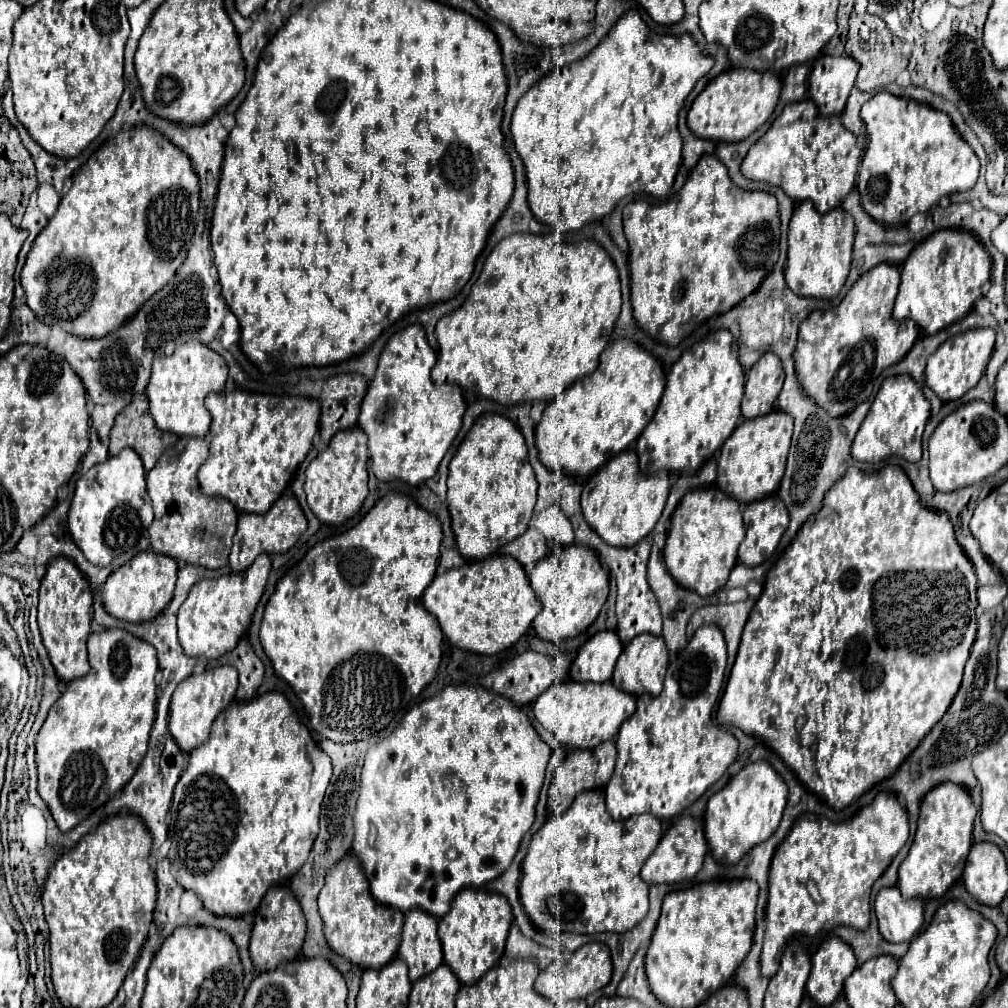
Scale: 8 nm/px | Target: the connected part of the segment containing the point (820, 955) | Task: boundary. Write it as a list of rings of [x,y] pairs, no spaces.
[[[830,937],[812,957],[812,971],[806,991],[820,1005],[830,1005],[842,991],[844,979],[856,969],[856,955],[848,943]]]

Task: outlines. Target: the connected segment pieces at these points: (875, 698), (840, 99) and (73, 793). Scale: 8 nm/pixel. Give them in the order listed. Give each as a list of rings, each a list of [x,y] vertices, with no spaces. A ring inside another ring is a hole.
[[[886,465],[872,475],[850,467],[846,475],[826,493],[818,513],[800,527],[776,565],[768,571],[764,589],[766,591],[762,591],[742,631],[738,655],[730,671],[716,719],[722,725],[730,723],[734,727],[740,727],[748,735],[760,737],[782,757],[782,761],[798,775],[798,779],[802,779],[802,783],[806,783],[806,787],[814,791],[814,795],[818,795],[832,809],[844,809],[870,787],[874,787],[882,779],[888,779],[900,767],[900,763],[942,719],[954,695],[958,693],[964,665],[968,661],[970,647],[976,635],[976,573],[962,547],[956,543],[948,515],[924,509],[920,505],[918,493],[914,491],[910,479],[900,467]]]
[[[840,55],[840,57],[820,57],[810,73],[808,79],[808,93],[822,115],[840,115],[846,99],[854,87],[858,75],[858,61]]]
[[[106,629],[88,637],[90,673],[68,683],[66,693],[52,705],[36,737],[36,763],[38,763],[38,793],[48,805],[60,831],[70,831],[76,823],[86,819],[92,811],[102,807],[114,797],[140,767],[148,751],[150,729],[156,713],[156,649],[130,635],[124,629]]]

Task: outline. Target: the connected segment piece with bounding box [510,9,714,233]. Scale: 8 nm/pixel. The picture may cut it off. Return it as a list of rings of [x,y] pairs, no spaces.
[[[630,9],[626,11],[608,31],[608,35],[582,59],[560,67],[554,73],[544,75],[542,79],[538,79],[538,83],[534,83],[534,87],[530,87],[530,91],[526,91],[526,95],[518,101],[518,107],[514,109],[512,115],[512,137],[514,137],[514,147],[524,163],[526,169],[526,181],[528,181],[528,205],[534,213],[534,217],[544,224],[549,225],[553,231],[557,233],[568,232],[568,229],[580,229],[582,225],[602,219],[606,215],[612,213],[612,209],[618,205],[618,201],[630,193],[638,193],[638,191],[646,191],[650,195],[656,197],[664,197],[670,193],[672,185],[674,185],[674,177],[678,173],[678,165],[682,161],[682,137],[678,133],[678,113],[686,101],[686,97],[692,93],[696,81],[706,75],[714,65],[714,59],[710,55],[706,55],[698,43],[694,43],[692,35],[654,35],[648,25],[640,19],[640,15]]]

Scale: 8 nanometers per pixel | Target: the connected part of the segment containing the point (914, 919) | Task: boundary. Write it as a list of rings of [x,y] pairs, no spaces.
[[[884,887],[874,901],[880,933],[890,943],[910,941],[924,923],[924,901],[920,897],[904,899],[898,887]]]

